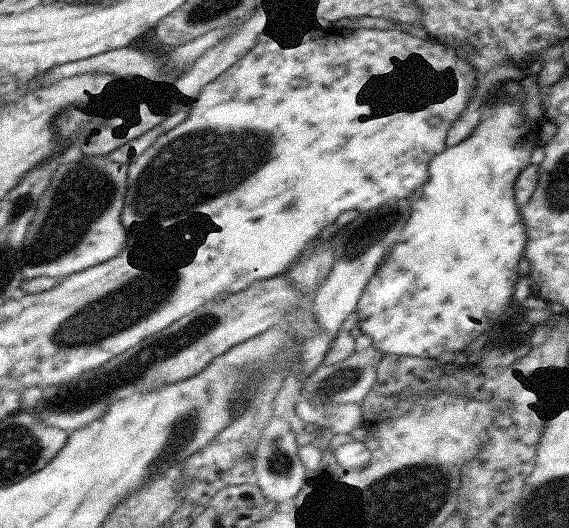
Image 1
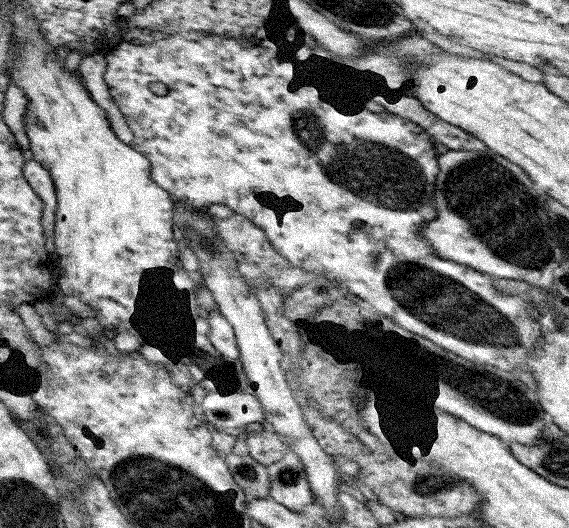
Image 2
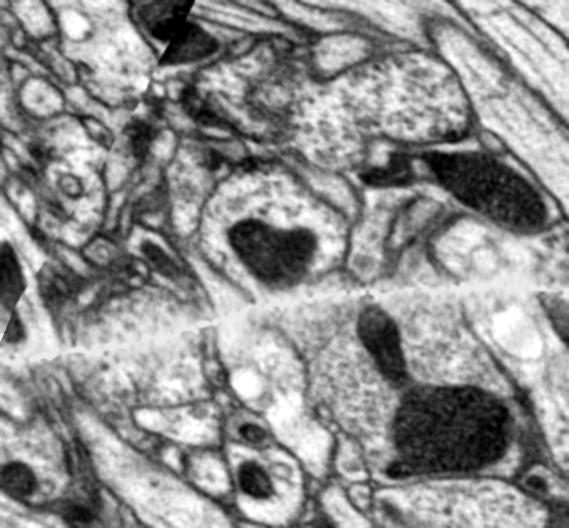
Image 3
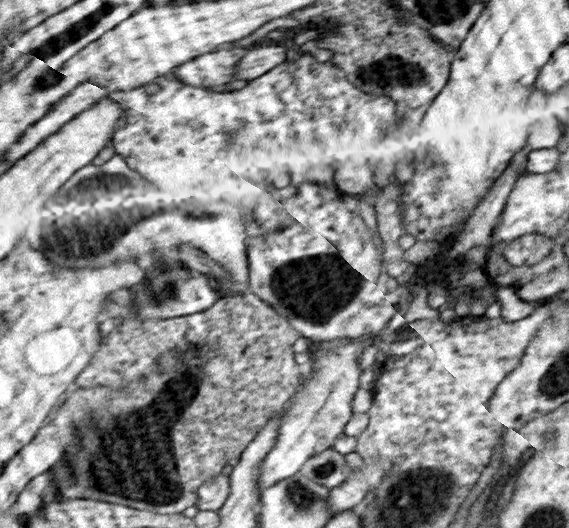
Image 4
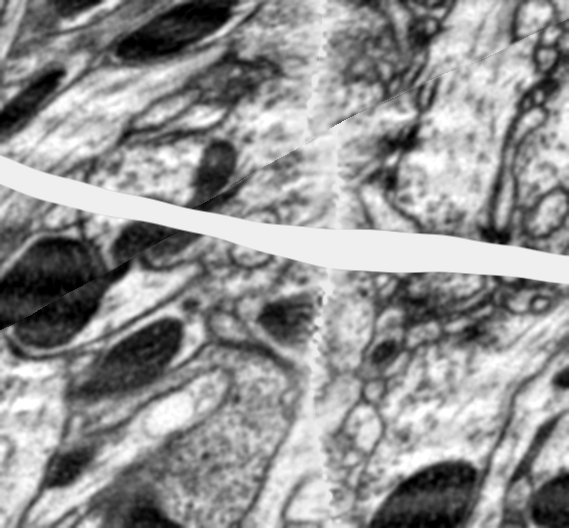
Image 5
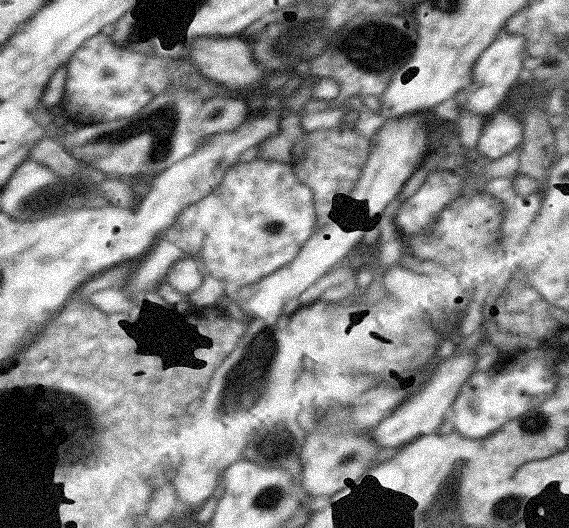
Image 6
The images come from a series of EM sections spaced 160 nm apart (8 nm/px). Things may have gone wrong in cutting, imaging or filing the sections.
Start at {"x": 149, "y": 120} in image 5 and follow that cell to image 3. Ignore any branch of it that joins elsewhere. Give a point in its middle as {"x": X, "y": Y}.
{"x": 331, "y": 54}

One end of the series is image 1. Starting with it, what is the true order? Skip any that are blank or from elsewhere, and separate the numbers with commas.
1, 2, 5, 4, 3, 6

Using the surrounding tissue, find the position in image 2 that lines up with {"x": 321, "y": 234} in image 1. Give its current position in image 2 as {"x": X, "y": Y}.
{"x": 247, "y": 234}

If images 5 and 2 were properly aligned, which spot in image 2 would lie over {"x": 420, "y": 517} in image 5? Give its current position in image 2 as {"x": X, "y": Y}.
{"x": 173, "y": 501}

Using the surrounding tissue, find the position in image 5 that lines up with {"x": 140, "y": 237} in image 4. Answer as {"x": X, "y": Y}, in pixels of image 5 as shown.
{"x": 116, "y": 297}

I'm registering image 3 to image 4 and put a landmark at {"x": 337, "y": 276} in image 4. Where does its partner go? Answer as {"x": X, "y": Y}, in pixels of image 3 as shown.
{"x": 256, "y": 238}

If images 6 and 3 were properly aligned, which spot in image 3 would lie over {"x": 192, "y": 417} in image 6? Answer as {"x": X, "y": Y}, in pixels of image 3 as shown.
{"x": 331, "y": 402}

